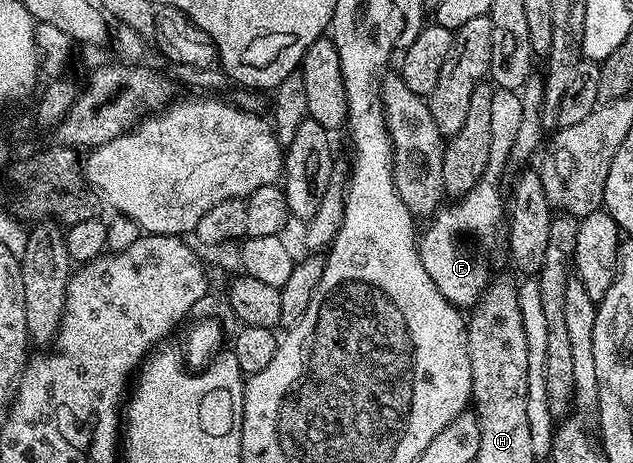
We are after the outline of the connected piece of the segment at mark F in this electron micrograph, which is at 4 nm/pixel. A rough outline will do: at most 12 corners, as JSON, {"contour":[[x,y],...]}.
{"contour":[[481,177],[445,209],[418,254],[466,311],[491,284],[504,197]]}

